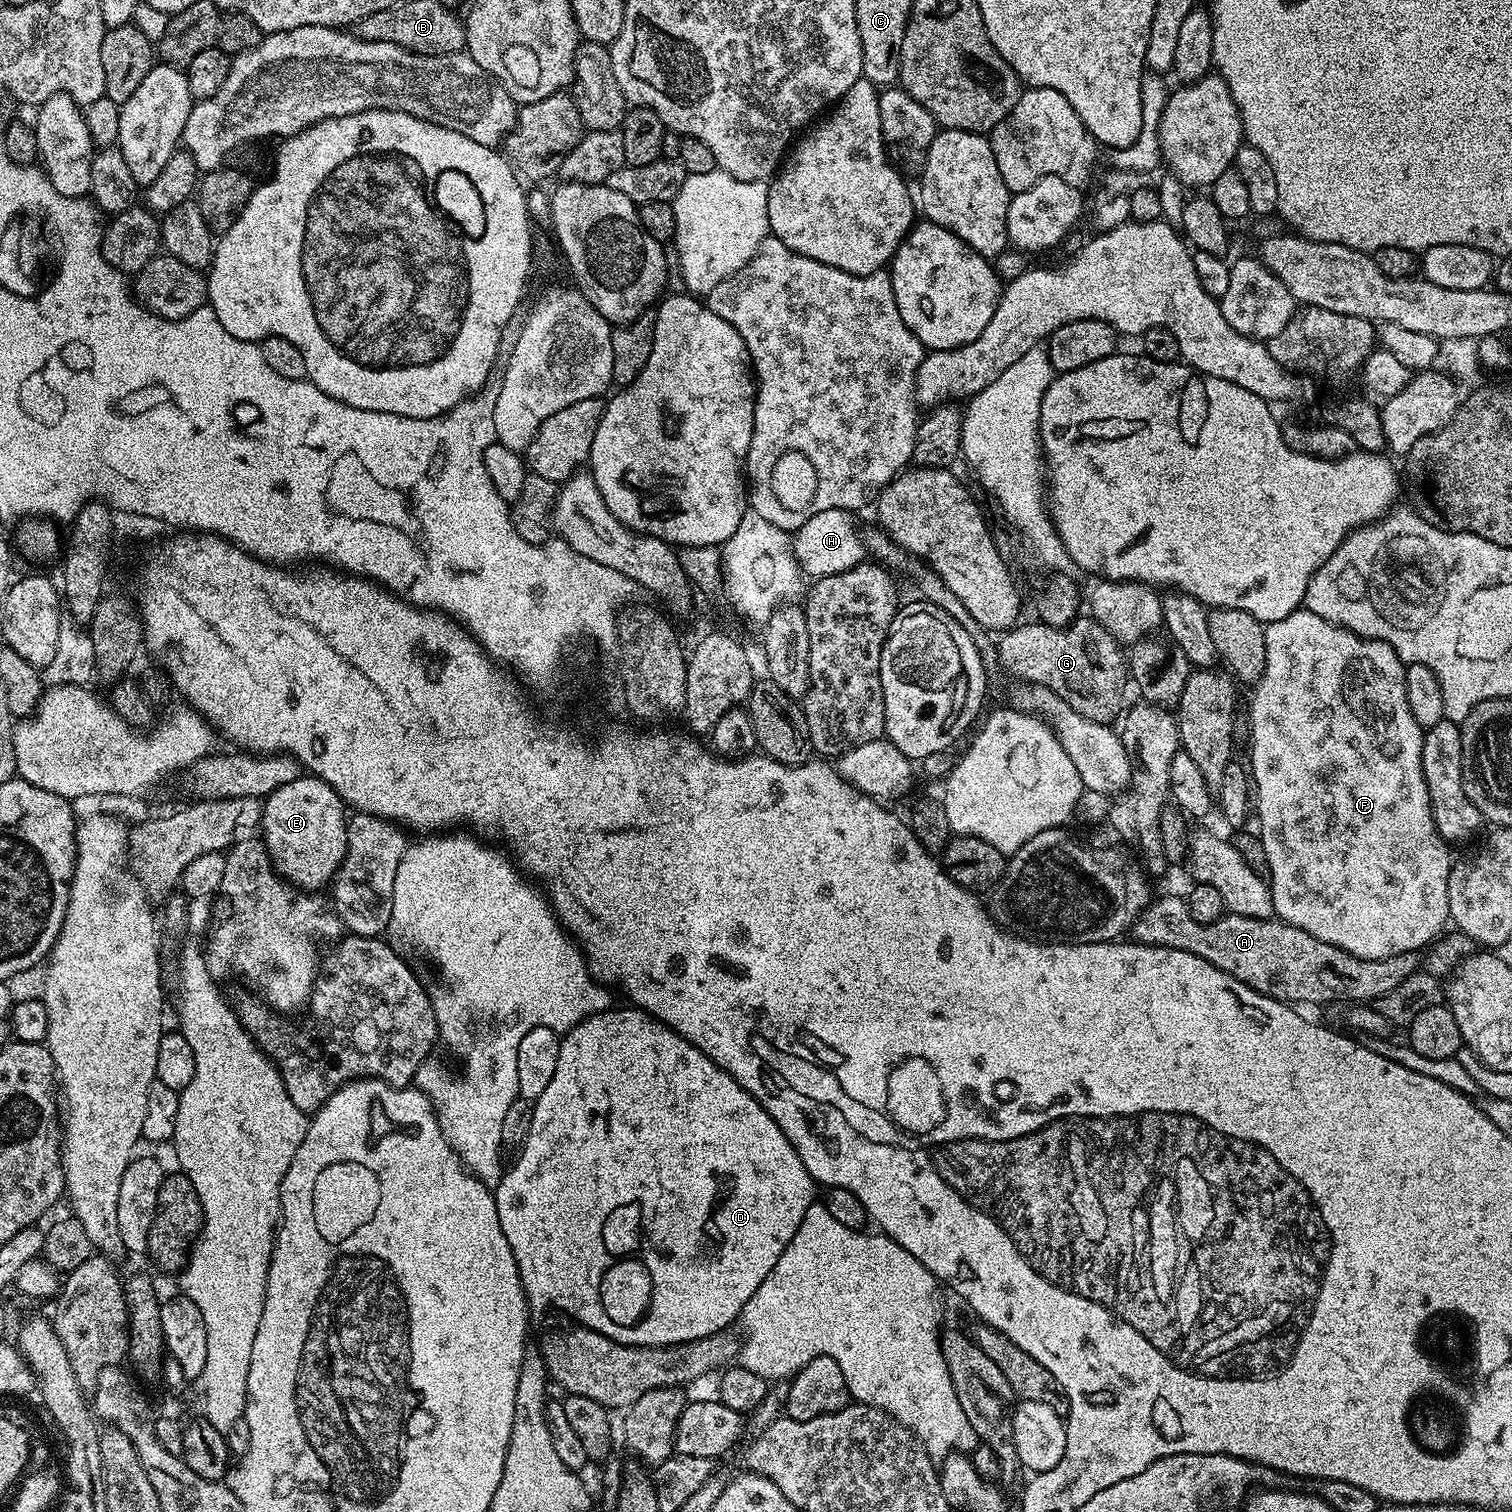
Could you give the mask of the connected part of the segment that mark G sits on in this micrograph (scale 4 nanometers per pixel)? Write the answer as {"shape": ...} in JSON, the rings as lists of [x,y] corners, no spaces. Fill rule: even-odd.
{"shape":[[[1077,618],[1063,628],[1035,623],[1013,626],[999,637],[1001,666],[1013,672],[1017,681],[1041,684],[1054,690],[1054,694],[1058,694],[1062,702],[1070,702],[1078,714],[1091,720],[1112,722],[1124,680],[1126,684],[1130,676],[1120,641],[1091,618]]]}

